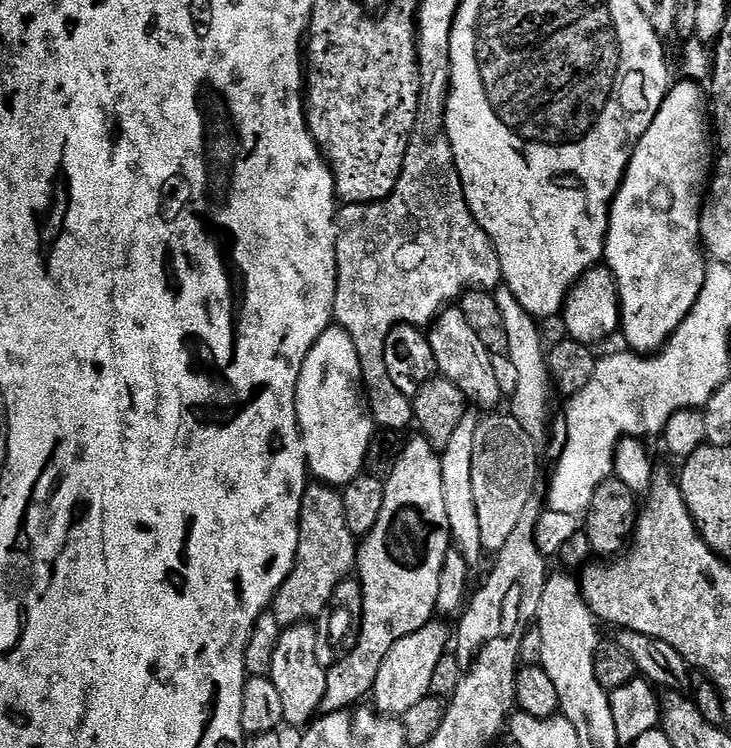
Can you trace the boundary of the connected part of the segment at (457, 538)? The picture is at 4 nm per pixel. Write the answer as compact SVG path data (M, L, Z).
M466 414L458 428L454 430L454 438L446 442L440 456L442 466L442 494L446 498L446 518L450 518L450 530L454 548L461 553L469 565L476 566L480 556L485 555L482 546L482 530L478 530L478 510L474 506L474 478L472 477L472 459L474 458L474 434L477 417Z

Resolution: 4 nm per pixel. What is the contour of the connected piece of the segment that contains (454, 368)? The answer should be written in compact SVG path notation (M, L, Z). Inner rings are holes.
M449 306L436 317L434 323L426 332L430 342L430 350L434 350L436 359L436 371L444 376L461 394L466 397L469 405L477 404L484 410L496 410L502 399L502 393L498 386L498 378L494 378L493 353L482 346L478 334L470 330L470 322L466 322L466 314L459 306Z

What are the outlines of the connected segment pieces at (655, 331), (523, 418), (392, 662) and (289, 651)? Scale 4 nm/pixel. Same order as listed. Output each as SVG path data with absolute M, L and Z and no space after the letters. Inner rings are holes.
M681 79L681 84L673 83L668 89L666 98L654 114L654 122L650 122L650 130L642 134L638 146L628 163L628 169L624 175L624 181L616 191L616 197L612 199L612 210L608 214L608 240L604 244L604 260L606 266L614 274L616 285L620 291L620 327L622 337L629 349L641 354L655 354L668 343L669 338L675 334L680 324L690 314L691 308L698 302L699 292L703 290L703 282L706 267L706 252L700 239L700 214L702 211L702 197L710 184L710 177L714 172L714 136L710 131L710 104L706 99L699 83L689 79Z
M499 287L495 291L496 305L503 315L503 322L506 325L507 346L506 355L518 370L518 386L510 393L512 408L511 416L519 422L522 430L530 434L533 440L540 442L546 436L546 429L549 427L548 420L548 384L550 377L546 363L546 352L542 348L542 336L538 330L539 323L536 318L522 310L522 306L514 298L513 292L506 287Z
M433 622L422 626L422 630L418 630L414 634L406 634L406 638L402 638L398 642L394 642L394 646L390 646L390 654L386 654L386 658L382 658L382 666L378 666L378 678L374 682L370 696L376 699L374 708L377 713L391 714L393 717L403 717L406 710L410 710L410 706L422 702L430 694L430 678L433 677L438 662L446 655L450 648L450 628L439 622Z
M311 623L293 624L283 629L274 649L273 664L270 677L282 698L285 725L293 724L298 730L312 724L314 717L320 712L320 703L326 694L326 678L328 673L317 661L316 630Z

